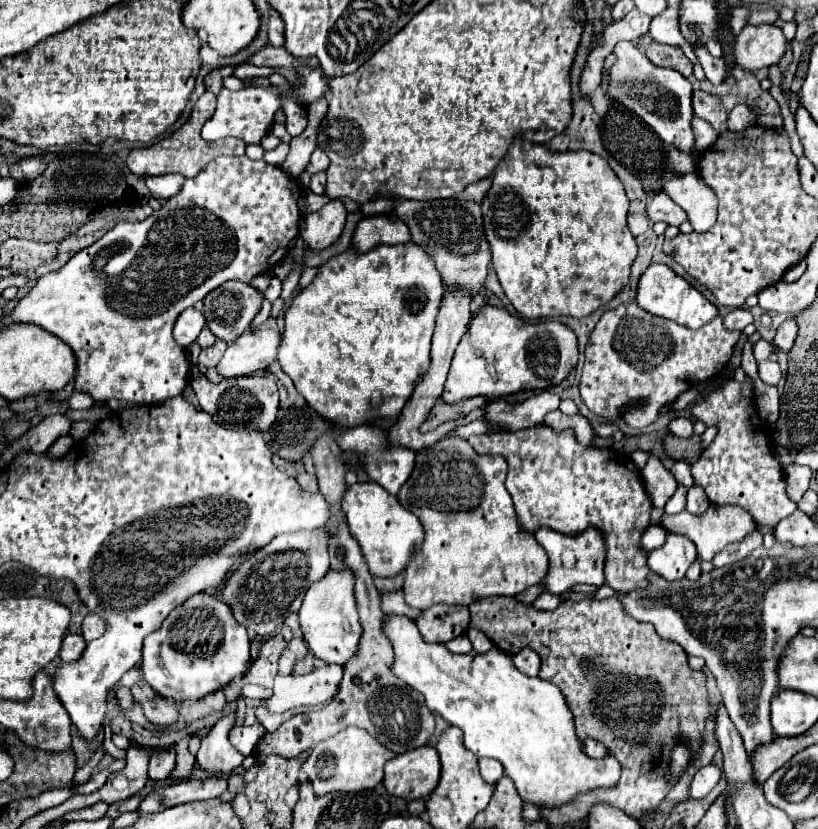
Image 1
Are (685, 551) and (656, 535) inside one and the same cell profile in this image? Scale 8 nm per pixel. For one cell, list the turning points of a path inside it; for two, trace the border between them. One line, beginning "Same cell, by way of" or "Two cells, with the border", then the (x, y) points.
Two cells, with the border (649, 552), (655, 551), (657, 548), (663, 547), (664, 543), (667, 542), (668, 537), (672, 533)

